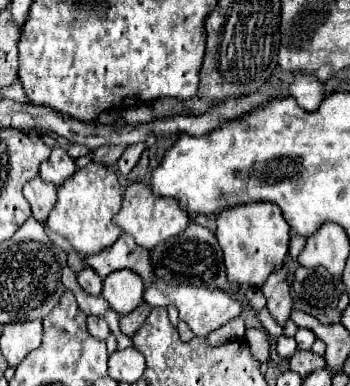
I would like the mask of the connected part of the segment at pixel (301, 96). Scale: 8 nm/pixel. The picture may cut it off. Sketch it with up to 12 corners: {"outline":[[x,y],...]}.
{"outline":[[294,74],[290,94],[308,112],[326,98],[314,74]]}

